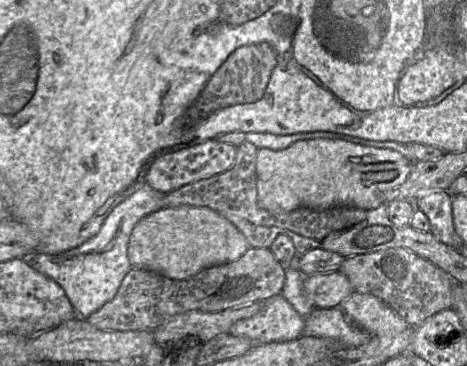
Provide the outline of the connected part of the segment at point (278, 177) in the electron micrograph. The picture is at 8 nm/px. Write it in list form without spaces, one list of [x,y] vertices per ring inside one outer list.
[[[340,139],[300,140],[283,150],[260,148],[256,158],[258,200],[272,213],[302,207],[320,211],[340,205],[372,210],[385,205],[386,195],[405,182],[412,167],[412,161],[394,150]]]

